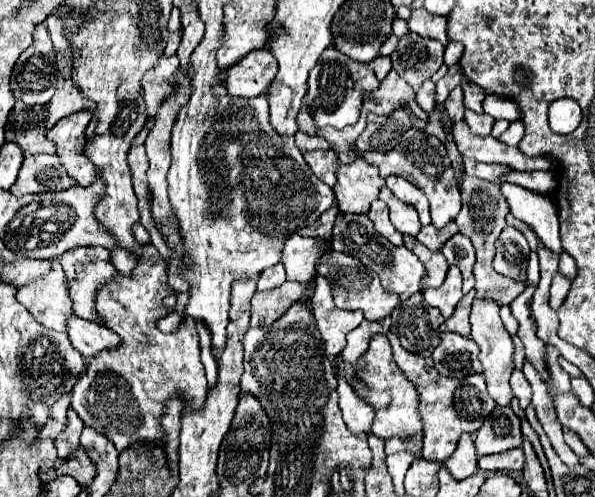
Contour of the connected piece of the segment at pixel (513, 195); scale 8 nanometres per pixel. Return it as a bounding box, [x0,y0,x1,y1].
[502,184,560,254]

